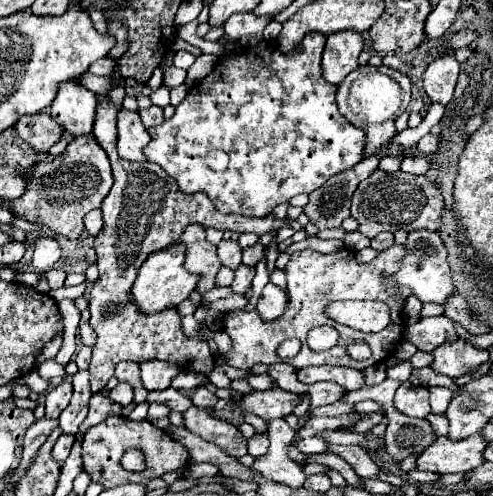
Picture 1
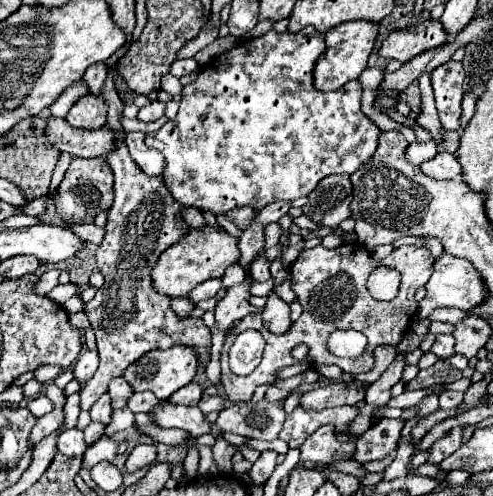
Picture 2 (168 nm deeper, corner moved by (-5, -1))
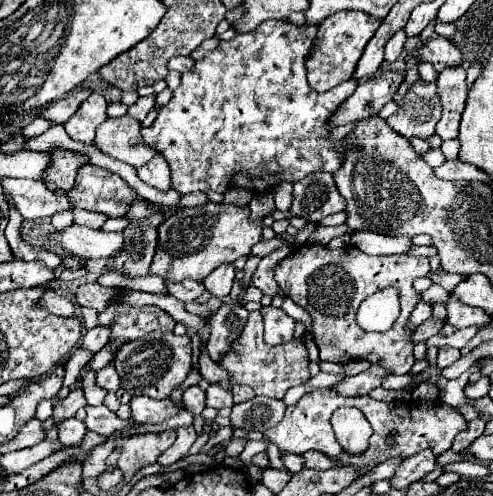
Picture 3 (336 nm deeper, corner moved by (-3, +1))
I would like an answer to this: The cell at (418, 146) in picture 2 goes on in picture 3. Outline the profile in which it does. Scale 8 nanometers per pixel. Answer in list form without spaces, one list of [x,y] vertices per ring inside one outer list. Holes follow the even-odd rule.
[[[428,149],[428,151],[424,151],[424,153],[420,153],[422,155],[422,159],[430,165],[430,167],[438,167],[440,163],[444,163],[444,155],[442,155],[442,151],[440,149]]]

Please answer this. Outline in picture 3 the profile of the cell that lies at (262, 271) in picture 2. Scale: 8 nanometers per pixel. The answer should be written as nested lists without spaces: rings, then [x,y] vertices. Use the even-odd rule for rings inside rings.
[[[286,245],[286,247],[278,249],[278,251],[262,257],[258,269],[256,269],[254,275],[252,275],[252,283],[254,283],[264,295],[270,295],[270,297],[272,297],[272,295],[276,295],[276,291],[278,291],[280,295],[284,295],[284,293],[280,291],[278,283],[274,281],[274,269],[276,269],[276,263],[280,263],[280,259],[284,259],[288,253],[290,253],[290,247]]]

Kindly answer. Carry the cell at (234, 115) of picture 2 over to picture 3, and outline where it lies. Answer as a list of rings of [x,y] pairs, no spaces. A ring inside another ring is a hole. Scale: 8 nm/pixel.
[[[264,21],[256,31],[252,33],[240,33],[236,35],[232,41],[220,41],[220,45],[210,51],[204,59],[196,61],[194,69],[184,73],[182,75],[182,83],[180,87],[174,91],[172,99],[168,105],[164,105],[156,117],[156,121],[150,125],[150,127],[142,127],[140,129],[140,135],[146,143],[152,143],[152,147],[156,147],[156,151],[160,151],[166,159],[168,159],[168,165],[170,165],[170,171],[172,171],[172,189],[180,191],[182,195],[188,195],[188,193],[196,193],[196,191],[216,191],[220,195],[224,195],[228,189],[232,187],[244,187],[252,193],[270,193],[274,191],[276,185],[288,181],[288,183],[296,183],[296,179],[304,179],[304,175],[312,175],[316,171],[338,171],[344,163],[344,151],[348,149],[346,141],[334,141],[330,139],[330,115],[334,111],[338,111],[338,107],[352,95],[352,91],[358,87],[356,79],[348,81],[348,83],[342,83],[340,87],[334,87],[332,91],[326,91],[326,93],[316,93],[308,87],[306,83],[306,57],[312,49],[312,43],[316,39],[316,31],[318,27],[312,27],[312,25],[292,25],[292,23],[286,23],[286,21]]]

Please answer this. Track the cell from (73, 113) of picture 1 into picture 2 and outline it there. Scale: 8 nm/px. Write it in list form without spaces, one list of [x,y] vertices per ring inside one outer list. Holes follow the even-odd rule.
[[[84,95],[68,113],[68,123],[76,129],[100,129],[106,125],[108,107],[102,97]]]

